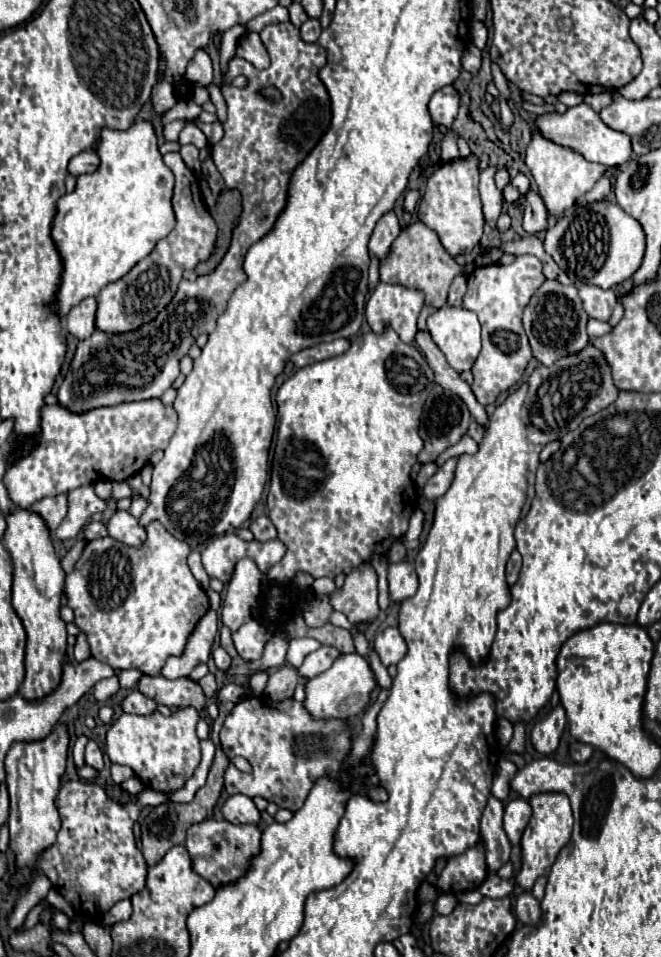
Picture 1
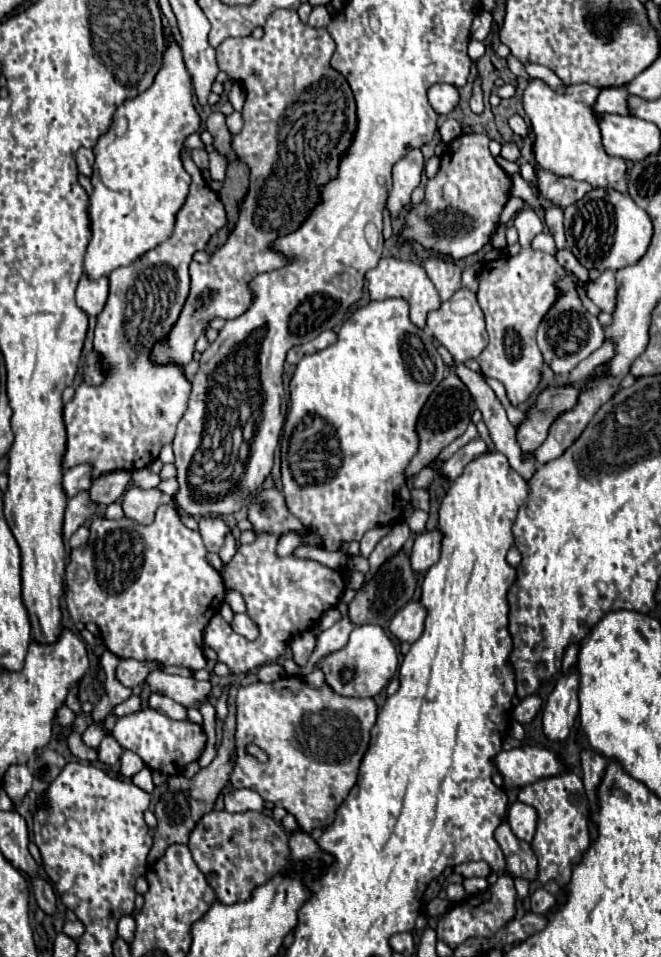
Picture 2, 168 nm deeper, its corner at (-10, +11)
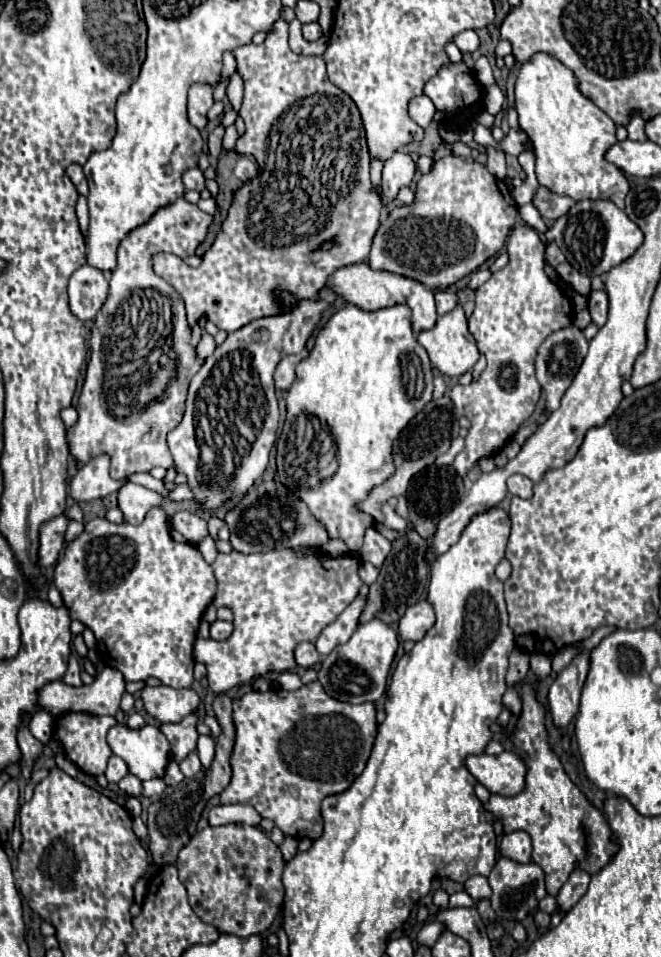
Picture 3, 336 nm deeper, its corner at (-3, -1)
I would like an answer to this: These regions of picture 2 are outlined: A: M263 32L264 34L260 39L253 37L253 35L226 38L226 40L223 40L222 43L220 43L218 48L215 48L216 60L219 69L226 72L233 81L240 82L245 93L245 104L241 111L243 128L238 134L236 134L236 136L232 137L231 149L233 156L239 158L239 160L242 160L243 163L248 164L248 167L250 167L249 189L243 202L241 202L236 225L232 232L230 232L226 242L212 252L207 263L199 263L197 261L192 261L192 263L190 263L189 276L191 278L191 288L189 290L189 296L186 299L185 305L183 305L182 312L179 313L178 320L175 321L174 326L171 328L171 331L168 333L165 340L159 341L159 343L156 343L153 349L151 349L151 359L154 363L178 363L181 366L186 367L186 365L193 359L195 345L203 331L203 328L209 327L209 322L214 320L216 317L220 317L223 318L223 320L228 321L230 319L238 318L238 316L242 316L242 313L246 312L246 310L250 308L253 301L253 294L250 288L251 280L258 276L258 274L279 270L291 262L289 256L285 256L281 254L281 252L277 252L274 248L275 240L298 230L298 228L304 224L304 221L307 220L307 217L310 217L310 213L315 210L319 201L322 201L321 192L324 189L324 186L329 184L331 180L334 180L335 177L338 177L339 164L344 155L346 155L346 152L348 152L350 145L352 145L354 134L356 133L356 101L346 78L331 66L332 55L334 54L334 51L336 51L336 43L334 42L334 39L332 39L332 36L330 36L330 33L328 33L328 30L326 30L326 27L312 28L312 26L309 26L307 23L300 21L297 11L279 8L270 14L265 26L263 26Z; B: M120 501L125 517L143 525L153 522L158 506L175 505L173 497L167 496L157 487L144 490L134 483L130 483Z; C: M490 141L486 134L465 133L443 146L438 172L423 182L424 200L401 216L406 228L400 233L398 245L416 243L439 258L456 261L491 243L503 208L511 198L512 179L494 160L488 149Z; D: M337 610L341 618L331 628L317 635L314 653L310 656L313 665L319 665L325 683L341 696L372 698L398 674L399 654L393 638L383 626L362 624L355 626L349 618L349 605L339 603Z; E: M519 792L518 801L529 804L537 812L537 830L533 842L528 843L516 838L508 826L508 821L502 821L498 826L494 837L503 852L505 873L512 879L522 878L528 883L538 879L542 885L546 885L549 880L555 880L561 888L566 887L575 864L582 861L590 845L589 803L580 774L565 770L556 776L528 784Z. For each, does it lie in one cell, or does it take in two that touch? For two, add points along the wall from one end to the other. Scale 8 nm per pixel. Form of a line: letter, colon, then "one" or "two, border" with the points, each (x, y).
A: one
B: one
C: one
D: two, border (355, 627), (349, 633), (348, 639), (342, 647), (327, 653), (318, 663)
E: two, border (531, 843), (530, 847), (537, 859), (537, 878)

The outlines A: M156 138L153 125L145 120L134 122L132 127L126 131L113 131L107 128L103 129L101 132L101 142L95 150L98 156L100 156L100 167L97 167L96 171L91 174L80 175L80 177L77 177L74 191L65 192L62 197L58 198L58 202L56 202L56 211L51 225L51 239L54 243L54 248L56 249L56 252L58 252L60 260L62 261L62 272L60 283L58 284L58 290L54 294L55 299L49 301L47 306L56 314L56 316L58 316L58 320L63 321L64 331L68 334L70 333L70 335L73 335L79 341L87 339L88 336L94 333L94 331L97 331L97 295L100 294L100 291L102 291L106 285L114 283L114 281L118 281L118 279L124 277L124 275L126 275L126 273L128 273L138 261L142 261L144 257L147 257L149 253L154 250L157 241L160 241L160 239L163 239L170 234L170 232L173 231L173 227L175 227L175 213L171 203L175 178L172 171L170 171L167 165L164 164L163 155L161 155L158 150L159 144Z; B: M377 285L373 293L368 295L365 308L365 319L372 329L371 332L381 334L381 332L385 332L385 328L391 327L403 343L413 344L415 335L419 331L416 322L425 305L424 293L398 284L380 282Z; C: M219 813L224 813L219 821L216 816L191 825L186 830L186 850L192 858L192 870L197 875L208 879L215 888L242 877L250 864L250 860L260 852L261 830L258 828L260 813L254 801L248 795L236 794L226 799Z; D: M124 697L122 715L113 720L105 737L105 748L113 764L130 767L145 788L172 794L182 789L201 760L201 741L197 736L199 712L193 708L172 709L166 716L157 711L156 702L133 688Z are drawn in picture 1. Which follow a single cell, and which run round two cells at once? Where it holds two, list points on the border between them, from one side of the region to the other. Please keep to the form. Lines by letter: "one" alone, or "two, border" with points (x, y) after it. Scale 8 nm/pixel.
A: two, border (96, 298), (94, 296), (84, 298), (65, 315), (63, 322)
B: one
C: two, border (221, 818), (227, 819), (230, 822), (250, 823), (256, 826)
D: two, border (156, 710), (147, 714), (124, 713)

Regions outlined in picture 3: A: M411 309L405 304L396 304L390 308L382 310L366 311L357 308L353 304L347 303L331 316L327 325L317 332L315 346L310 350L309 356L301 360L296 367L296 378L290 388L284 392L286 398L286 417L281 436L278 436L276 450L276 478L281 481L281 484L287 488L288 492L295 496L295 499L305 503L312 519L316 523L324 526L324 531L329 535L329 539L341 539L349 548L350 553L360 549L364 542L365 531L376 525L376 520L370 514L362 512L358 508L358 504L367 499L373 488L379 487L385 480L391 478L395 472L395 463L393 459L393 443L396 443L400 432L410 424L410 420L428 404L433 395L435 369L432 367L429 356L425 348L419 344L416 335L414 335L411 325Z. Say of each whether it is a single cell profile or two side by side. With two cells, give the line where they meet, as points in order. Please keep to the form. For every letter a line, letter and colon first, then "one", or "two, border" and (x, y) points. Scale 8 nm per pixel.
A: one

